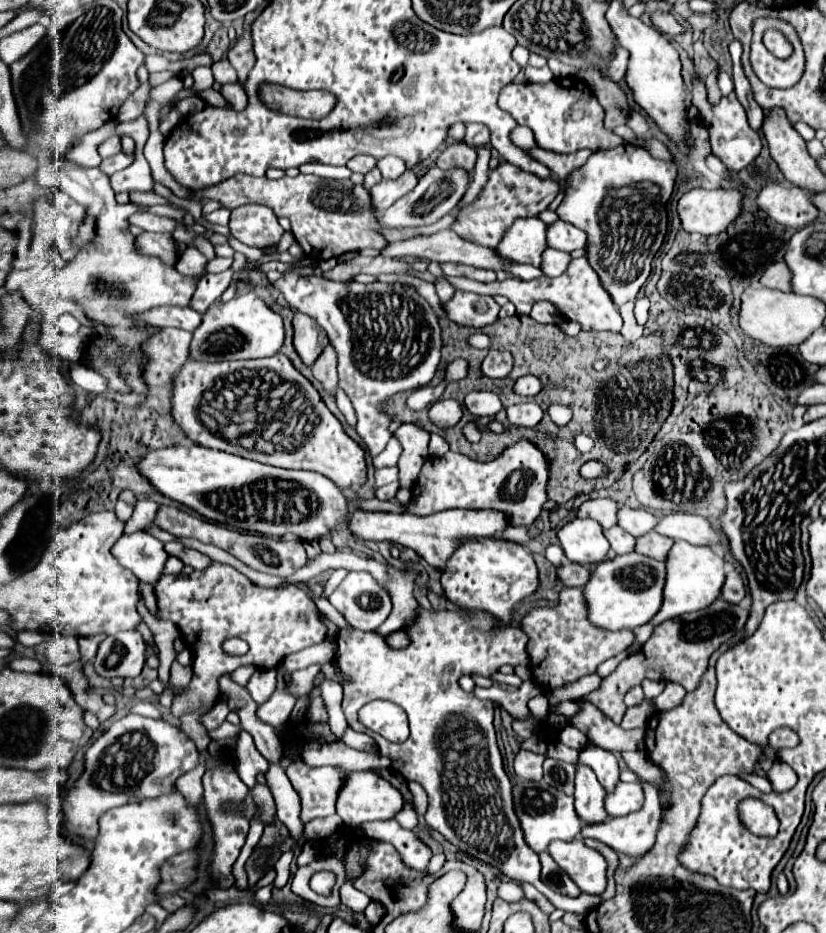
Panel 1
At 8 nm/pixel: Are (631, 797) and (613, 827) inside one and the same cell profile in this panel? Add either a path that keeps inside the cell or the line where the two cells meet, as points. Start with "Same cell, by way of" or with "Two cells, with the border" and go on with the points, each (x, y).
Two cells, with the border (609, 817), (625, 816), (630, 812), (638, 811), (643, 806), (645, 800), (643, 784)

